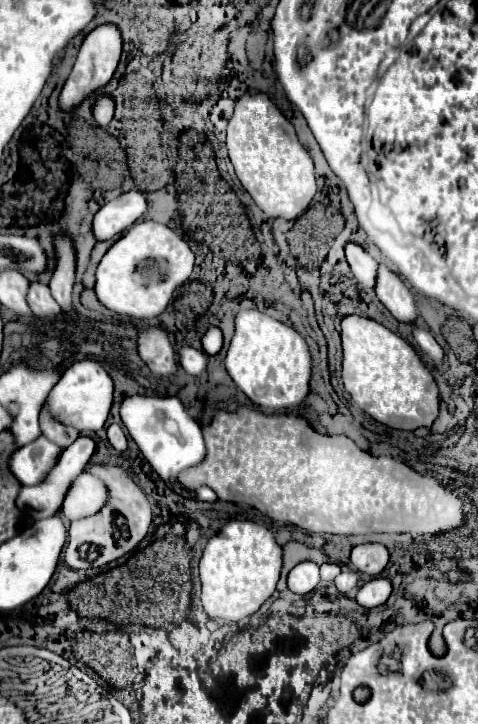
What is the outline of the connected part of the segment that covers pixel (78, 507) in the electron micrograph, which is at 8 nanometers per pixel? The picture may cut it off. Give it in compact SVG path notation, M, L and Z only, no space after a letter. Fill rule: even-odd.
M80 474L78 478L72 480L72 488L64 496L62 514L70 522L72 518L96 514L104 500L106 500L104 484L98 478L92 478L90 474Z

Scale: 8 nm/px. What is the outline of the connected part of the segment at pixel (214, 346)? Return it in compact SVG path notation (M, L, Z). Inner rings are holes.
M210 328L202 338L202 346L206 354L218 354L222 348L222 332L218 328Z

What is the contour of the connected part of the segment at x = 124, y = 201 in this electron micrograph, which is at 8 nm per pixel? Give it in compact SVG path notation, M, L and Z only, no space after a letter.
M130 190L110 202L106 202L92 220L92 236L96 242L112 240L120 236L146 212L146 198L140 190Z

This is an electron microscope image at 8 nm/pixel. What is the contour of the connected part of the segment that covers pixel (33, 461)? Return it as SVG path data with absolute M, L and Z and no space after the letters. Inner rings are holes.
M40 436L36 442L30 442L12 454L10 470L16 474L20 484L30 486L32 480L42 478L52 464L56 464L56 458L60 458L60 448L48 438Z

